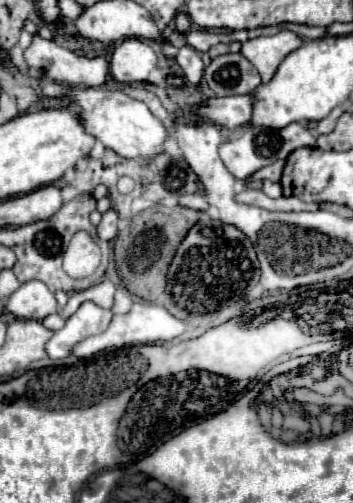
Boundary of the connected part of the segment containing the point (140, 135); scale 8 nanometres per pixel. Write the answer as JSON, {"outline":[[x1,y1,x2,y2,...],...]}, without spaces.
{"outline":[[42,84,42,96,50,98,66,98,80,106,86,132,96,136,96,143,104,144,103,147,114,150,122,158,146,158,152,160,164,152,164,142,168,140,168,130,164,124,148,110,148,106,140,100,126,96,120,90,108,90,102,86,96,88,78,88,68,84]]}

